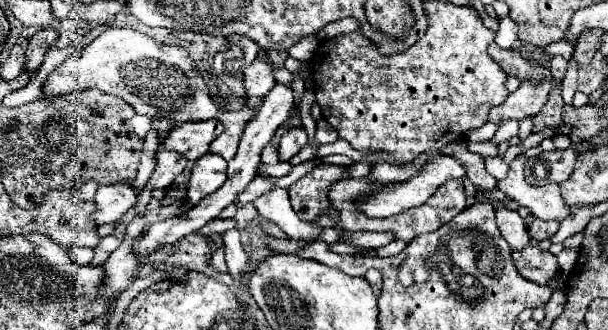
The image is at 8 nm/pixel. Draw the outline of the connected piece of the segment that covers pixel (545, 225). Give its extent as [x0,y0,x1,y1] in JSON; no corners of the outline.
[527,218,559,240]

